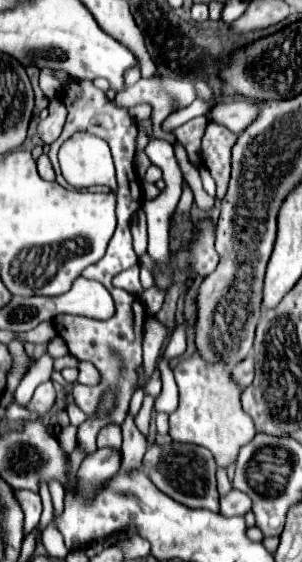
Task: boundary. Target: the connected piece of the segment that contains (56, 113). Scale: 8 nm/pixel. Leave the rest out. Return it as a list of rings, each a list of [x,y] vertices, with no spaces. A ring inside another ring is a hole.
[[[60,98],[52,100],[48,110],[50,110],[48,118],[38,124],[38,136],[44,144],[52,144],[60,136],[60,132],[64,128],[64,122],[66,122],[66,106]]]

